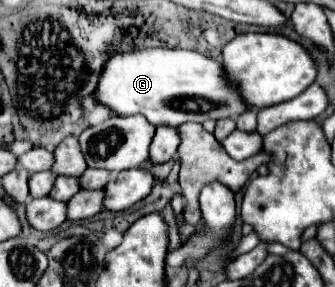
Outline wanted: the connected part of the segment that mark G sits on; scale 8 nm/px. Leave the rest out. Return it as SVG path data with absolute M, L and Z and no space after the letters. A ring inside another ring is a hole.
M132 48L114 52L110 60L104 62L94 96L98 104L110 108L118 116L142 114L154 126L168 124L174 128L184 122L204 122L208 118L236 118L248 110L236 88L224 80L222 62L182 48ZM184 100L202 100L206 110L202 104L194 104L194 110L186 110L182 106Z

